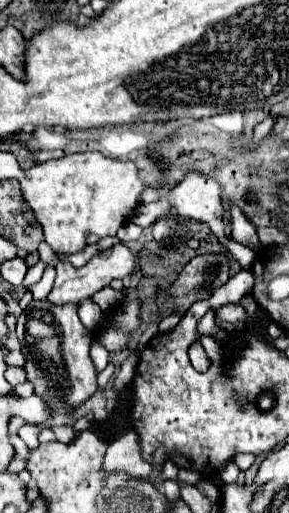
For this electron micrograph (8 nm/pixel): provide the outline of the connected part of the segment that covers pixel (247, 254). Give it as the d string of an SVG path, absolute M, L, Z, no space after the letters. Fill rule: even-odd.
M190 171L176 187L172 187L172 189L170 189L166 195L162 195L158 201L148 203L148 205L140 205L140 207L138 207L138 213L134 213L134 217L132 217L130 221L136 223L136 225L140 225L140 227L148 227L148 225L152 225L158 217L168 215L168 211L176 211L180 217L186 217L186 219L202 221L202 223L206 223L206 225L212 229L212 233L214 233L214 235L220 239L220 242L230 251L230 255L240 263L241 268L250 269L252 263L254 263L254 259L256 259L255 252L242 244L240 252L240 244L235 244L232 240L228 239L226 233L224 233L222 191L224 191L224 187L222 187L216 179L212 179L212 177L208 177L208 175L200 173L200 171Z

